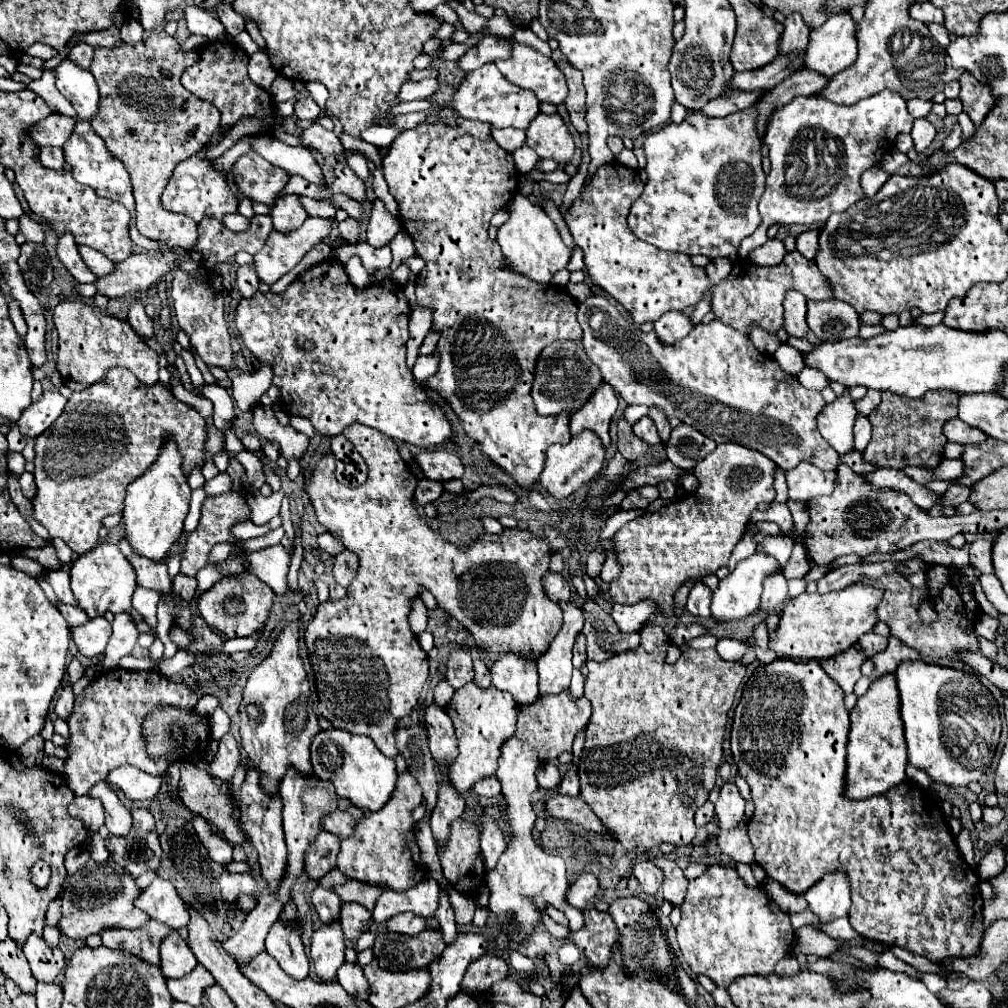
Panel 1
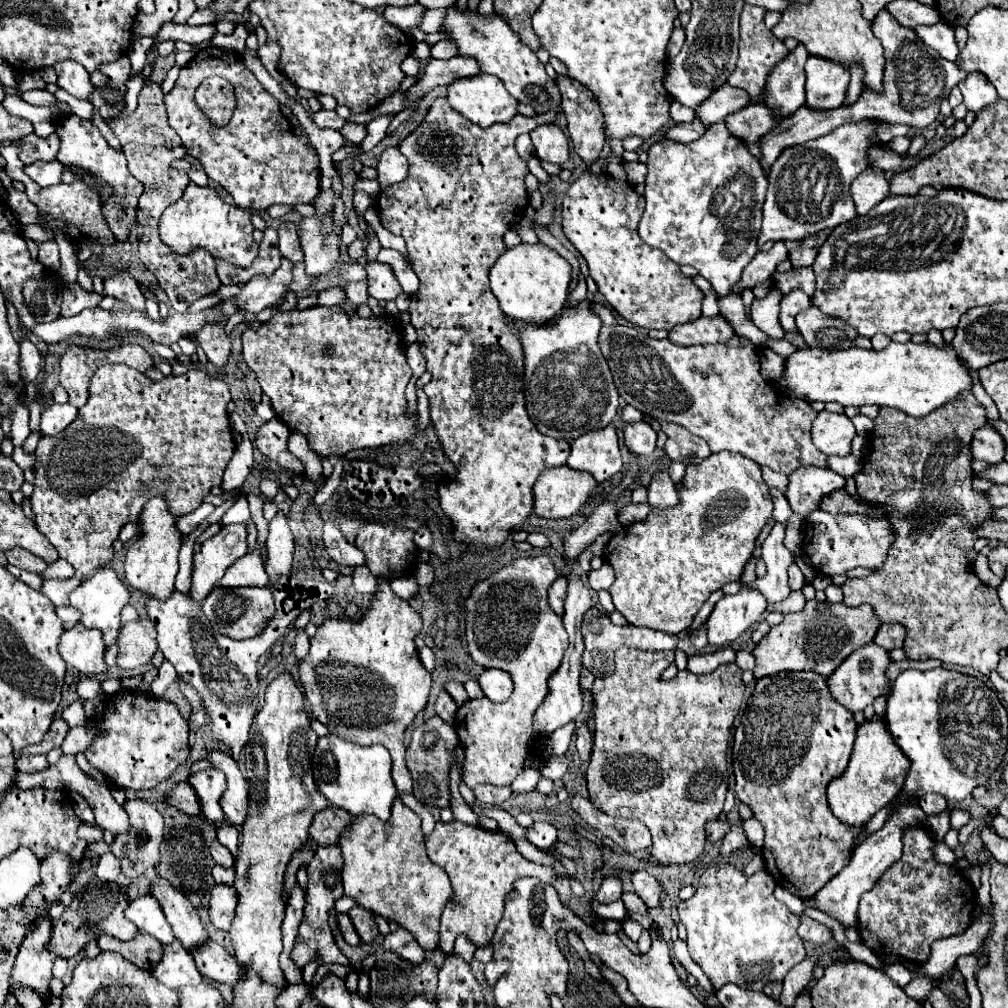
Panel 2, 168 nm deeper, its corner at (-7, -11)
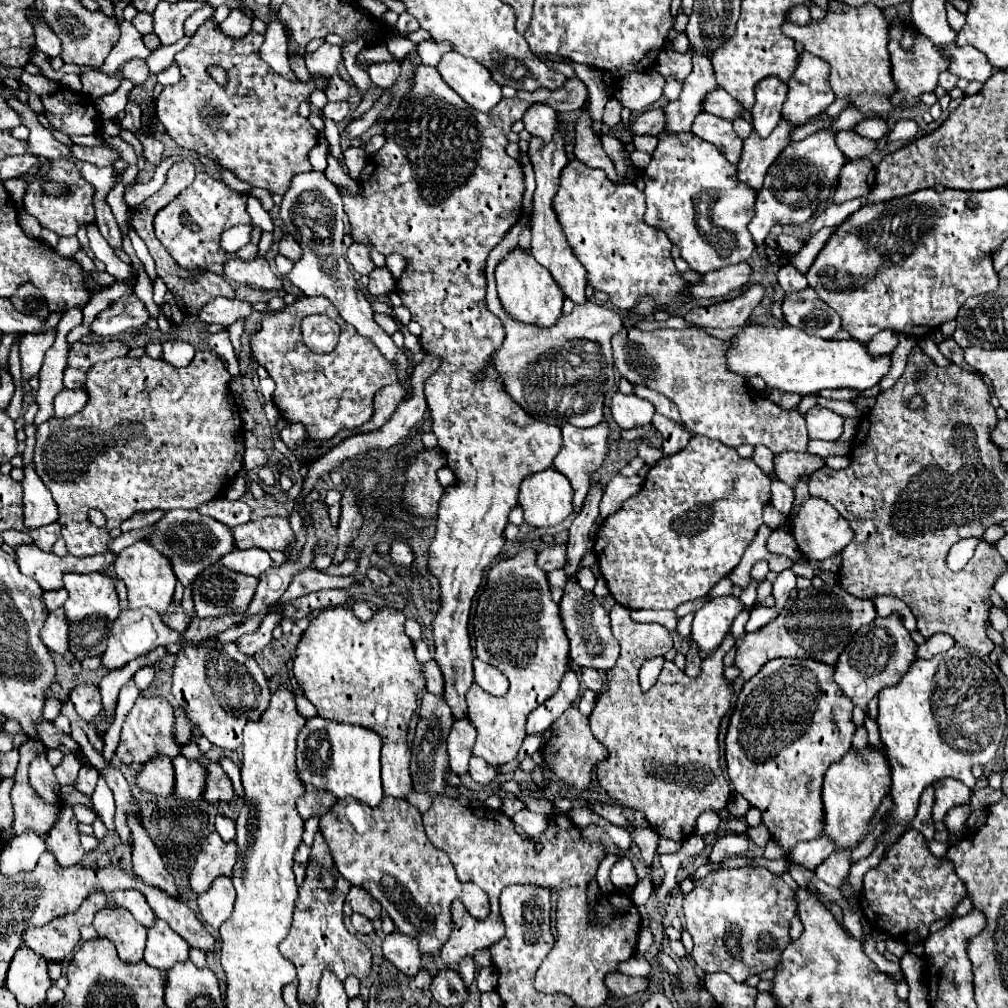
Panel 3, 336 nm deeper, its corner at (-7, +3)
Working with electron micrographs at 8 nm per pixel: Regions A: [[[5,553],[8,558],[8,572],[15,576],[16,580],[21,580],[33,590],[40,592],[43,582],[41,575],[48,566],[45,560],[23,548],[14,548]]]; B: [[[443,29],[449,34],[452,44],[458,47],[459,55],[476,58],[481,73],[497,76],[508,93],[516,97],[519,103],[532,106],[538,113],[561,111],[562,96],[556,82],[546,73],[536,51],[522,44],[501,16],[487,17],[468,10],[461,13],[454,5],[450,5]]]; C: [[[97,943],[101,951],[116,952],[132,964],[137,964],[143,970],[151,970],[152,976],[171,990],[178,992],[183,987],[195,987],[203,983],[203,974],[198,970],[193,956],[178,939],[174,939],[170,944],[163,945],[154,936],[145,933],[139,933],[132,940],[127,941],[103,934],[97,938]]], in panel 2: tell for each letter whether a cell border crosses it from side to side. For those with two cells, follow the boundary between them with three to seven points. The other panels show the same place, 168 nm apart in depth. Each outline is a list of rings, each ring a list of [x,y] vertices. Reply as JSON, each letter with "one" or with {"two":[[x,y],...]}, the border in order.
{"A":{"two":[[8,563],[24,569],[40,575]]},"B":"one","C":{"two":[[163,945],[161,958],[151,971]]}}

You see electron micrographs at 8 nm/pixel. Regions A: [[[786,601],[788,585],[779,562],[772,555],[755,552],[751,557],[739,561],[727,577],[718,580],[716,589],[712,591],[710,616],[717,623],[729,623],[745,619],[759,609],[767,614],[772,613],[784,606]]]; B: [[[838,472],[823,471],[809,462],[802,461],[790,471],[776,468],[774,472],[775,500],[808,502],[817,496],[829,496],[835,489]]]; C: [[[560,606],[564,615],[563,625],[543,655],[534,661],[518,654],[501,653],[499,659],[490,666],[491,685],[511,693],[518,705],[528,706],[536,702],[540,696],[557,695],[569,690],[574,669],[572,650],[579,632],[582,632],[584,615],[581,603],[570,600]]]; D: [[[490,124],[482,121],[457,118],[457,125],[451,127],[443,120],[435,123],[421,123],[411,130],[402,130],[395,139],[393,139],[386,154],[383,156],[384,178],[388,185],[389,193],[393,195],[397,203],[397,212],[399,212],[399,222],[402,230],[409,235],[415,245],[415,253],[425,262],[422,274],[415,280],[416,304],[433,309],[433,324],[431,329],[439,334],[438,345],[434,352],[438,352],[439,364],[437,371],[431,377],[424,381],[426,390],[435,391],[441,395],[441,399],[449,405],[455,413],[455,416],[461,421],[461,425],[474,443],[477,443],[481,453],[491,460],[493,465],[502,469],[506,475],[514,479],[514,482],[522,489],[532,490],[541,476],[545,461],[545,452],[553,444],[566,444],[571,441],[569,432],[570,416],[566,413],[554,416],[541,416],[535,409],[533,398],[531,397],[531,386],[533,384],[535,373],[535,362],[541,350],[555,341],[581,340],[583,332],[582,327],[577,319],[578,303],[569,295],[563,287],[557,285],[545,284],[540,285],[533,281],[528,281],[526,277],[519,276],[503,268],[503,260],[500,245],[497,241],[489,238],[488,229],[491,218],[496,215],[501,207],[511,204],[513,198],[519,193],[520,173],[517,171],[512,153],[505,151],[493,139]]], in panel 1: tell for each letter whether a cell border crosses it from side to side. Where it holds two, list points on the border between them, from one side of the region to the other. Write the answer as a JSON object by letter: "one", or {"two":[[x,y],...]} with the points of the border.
{"A":{"two":[[780,568],[763,580],[759,599],[760,608]]},"B":{"two":[[786,472],[785,481],[788,499]]},"C":{"two":[[535,661],[537,691],[540,695]]},"D":"one"}

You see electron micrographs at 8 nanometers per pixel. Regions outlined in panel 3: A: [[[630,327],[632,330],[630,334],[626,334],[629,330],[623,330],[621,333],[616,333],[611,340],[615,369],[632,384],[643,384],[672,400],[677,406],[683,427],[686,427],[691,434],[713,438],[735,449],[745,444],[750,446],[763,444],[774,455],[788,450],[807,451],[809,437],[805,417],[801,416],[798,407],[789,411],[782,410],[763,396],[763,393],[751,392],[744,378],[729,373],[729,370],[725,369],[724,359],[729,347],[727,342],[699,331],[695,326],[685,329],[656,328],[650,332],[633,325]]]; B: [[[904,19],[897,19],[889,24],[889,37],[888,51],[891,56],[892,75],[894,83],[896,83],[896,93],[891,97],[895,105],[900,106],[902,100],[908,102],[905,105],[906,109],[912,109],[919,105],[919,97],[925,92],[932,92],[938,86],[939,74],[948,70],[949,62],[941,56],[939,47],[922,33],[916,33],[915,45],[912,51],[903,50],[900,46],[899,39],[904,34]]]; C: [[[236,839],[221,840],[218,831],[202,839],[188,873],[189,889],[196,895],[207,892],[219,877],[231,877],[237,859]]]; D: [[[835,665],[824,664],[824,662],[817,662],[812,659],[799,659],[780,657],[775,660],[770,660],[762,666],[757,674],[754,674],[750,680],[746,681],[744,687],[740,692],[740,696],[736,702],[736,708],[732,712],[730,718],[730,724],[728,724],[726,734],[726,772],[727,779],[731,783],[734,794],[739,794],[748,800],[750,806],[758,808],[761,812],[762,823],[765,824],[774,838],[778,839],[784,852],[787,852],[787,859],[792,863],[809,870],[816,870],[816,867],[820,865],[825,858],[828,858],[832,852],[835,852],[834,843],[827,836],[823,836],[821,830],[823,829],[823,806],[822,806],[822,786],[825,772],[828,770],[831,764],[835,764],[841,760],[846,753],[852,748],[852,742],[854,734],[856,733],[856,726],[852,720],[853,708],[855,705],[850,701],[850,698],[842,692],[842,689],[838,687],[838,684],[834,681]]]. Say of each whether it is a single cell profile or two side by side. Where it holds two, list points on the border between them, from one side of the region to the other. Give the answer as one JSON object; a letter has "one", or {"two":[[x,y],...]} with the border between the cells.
{"A":"one","B":"one","C":"one","D":{"two":[[821,834],[814,839],[800,841],[788,854]]}}

